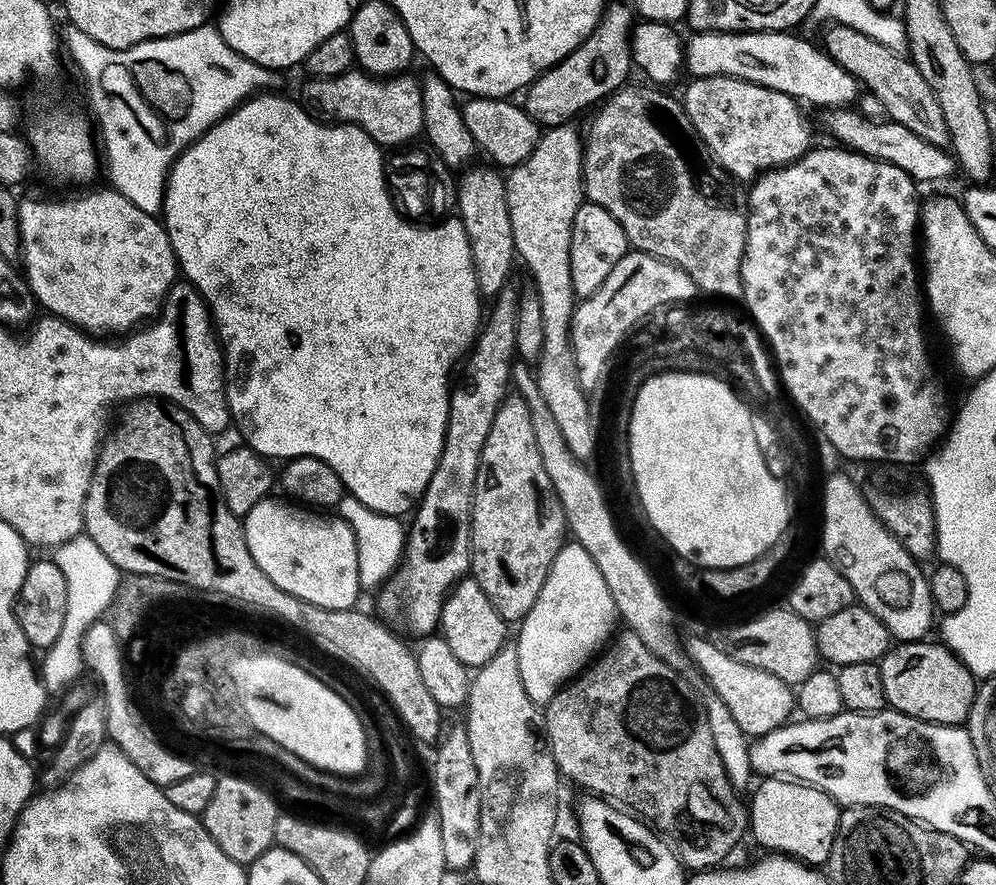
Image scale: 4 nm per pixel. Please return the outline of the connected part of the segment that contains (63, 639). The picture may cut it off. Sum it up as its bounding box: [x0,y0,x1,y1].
[38,534,122,693]

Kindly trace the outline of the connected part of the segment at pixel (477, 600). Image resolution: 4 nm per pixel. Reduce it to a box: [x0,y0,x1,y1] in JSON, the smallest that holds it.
[438,578,509,669]

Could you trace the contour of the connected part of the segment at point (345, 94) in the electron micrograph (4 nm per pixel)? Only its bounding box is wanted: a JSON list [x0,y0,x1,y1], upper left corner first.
[299,70,424,149]

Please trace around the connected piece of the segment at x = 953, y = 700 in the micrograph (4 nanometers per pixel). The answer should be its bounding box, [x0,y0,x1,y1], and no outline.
[879,639,977,725]

